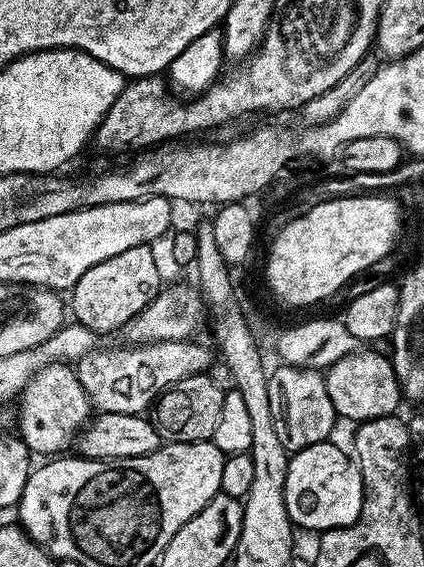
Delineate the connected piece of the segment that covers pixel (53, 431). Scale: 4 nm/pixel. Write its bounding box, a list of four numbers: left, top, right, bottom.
[19,363,91,458]

